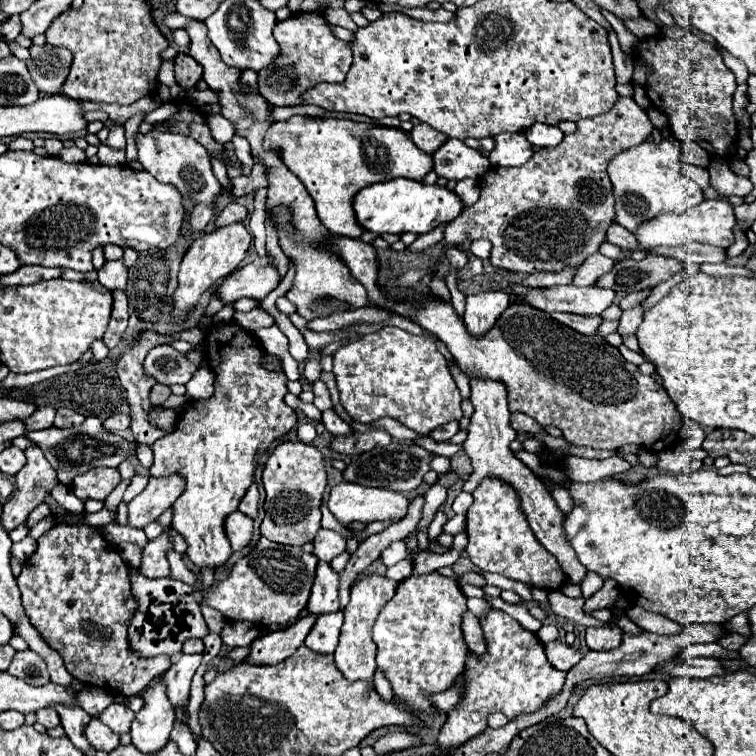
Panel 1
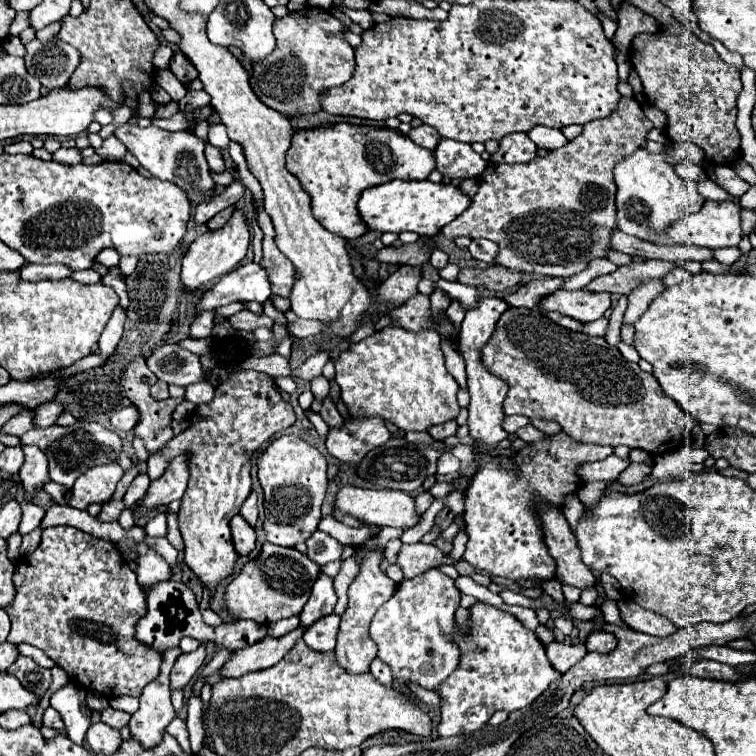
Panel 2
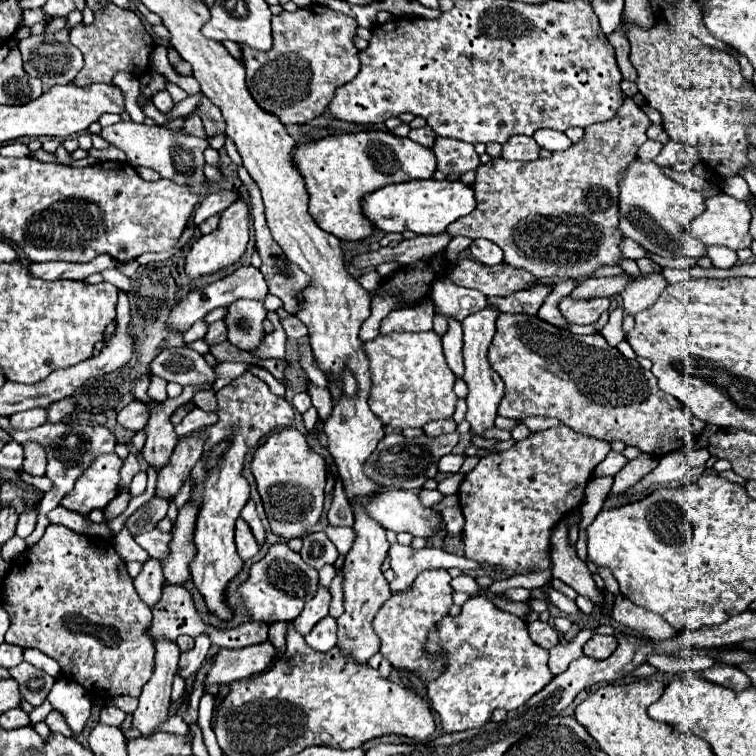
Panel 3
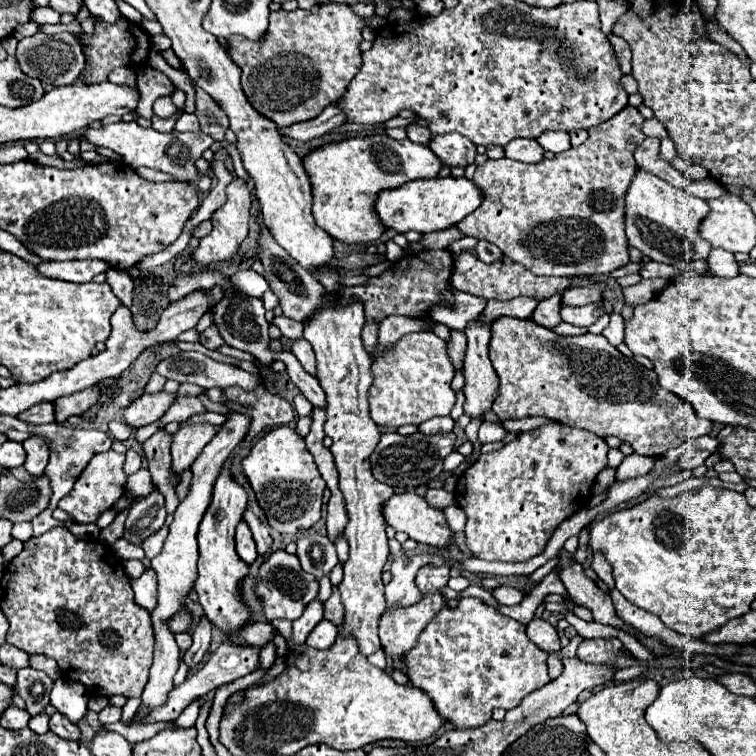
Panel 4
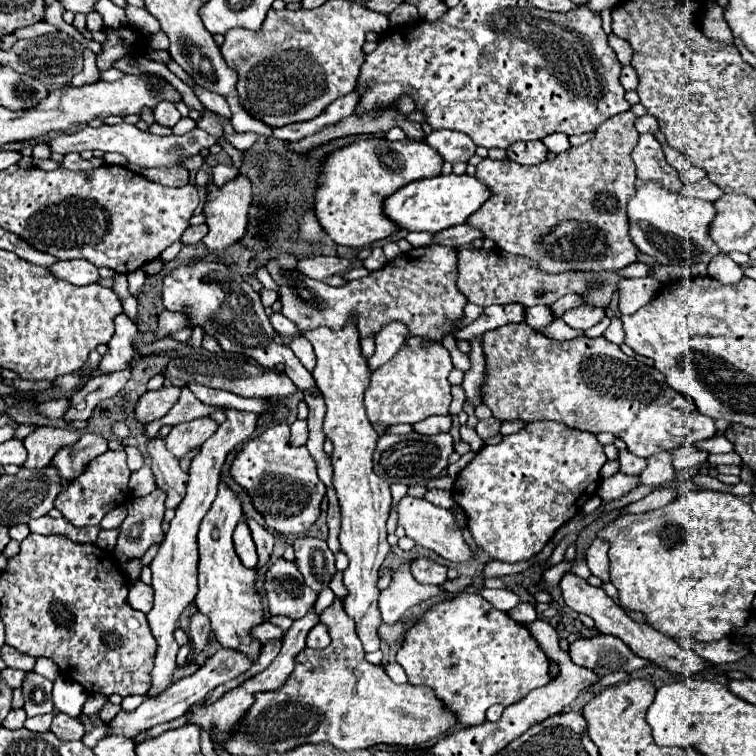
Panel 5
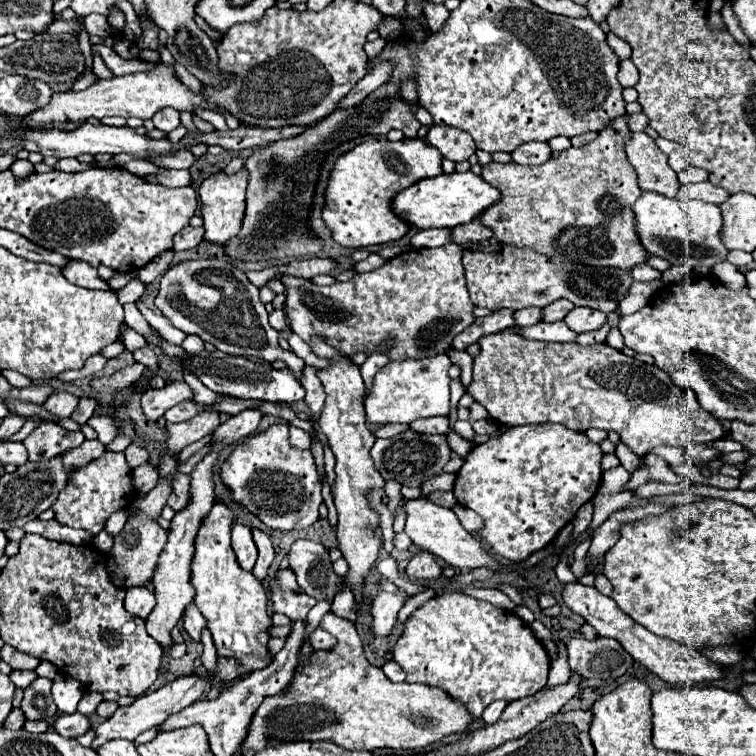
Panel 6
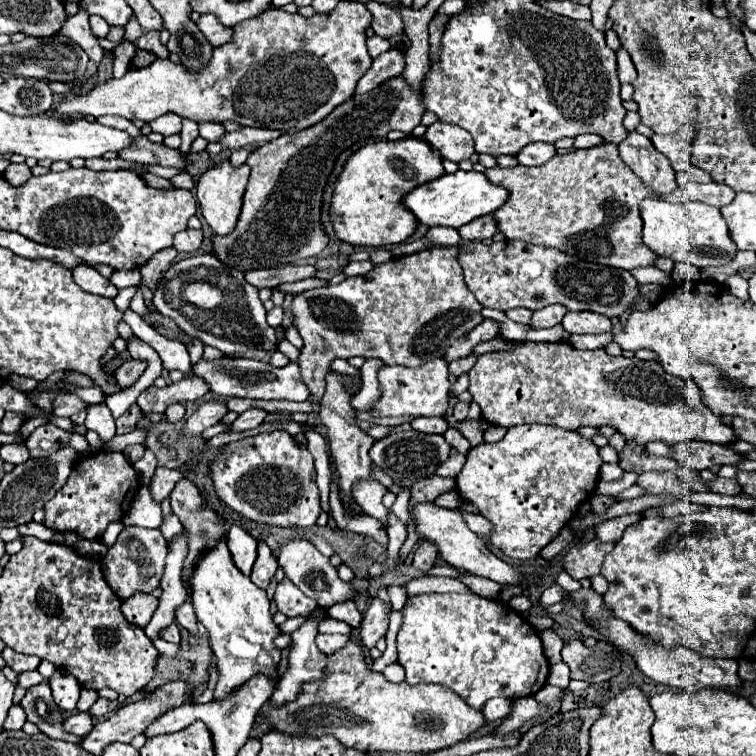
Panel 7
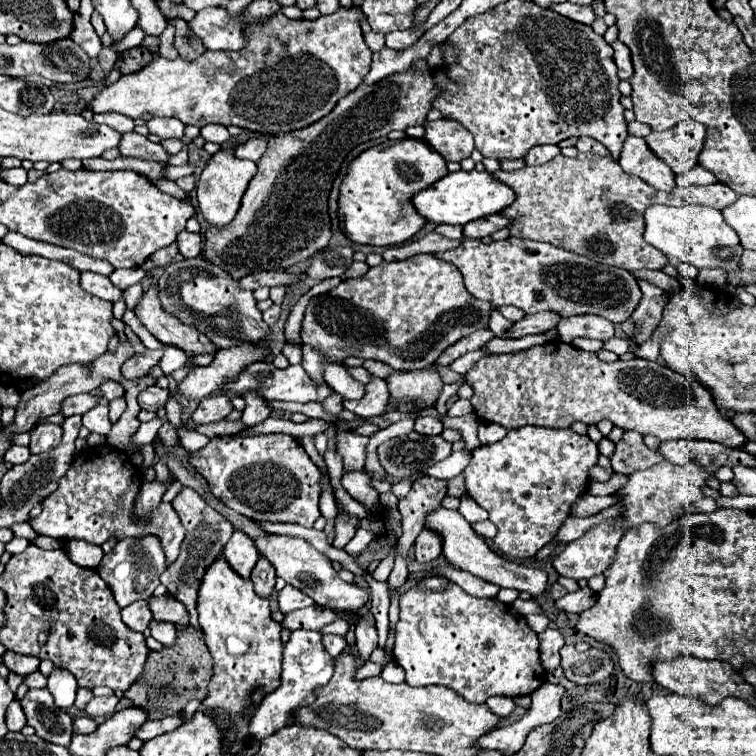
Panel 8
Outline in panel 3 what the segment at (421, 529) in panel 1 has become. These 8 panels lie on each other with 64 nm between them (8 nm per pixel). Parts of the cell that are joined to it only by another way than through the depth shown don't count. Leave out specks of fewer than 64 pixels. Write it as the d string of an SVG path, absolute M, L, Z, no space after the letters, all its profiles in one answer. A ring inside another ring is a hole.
M462 474L446 476L444 480L440 480L440 482L438 482L438 488L436 488L436 490L438 490L440 494L454 494L454 492L460 488L462 480L464 480L464 476L462 476ZM394 544L390 546L390 560L392 560L392 570L396 572L396 578L390 582L392 594L402 592L404 588L412 586L414 578L424 572L424 570L432 570L432 568L460 568L460 570L474 570L480 568L476 562L466 560L464 556L456 556L456 554L448 554L440 548L422 548L422 550L414 550L410 546L400 546Z

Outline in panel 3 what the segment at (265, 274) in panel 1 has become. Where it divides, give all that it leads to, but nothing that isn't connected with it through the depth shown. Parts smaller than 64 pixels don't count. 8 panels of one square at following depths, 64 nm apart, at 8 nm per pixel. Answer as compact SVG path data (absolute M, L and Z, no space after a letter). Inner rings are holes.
M252 264L250 266L240 266L238 270L234 270L232 274L220 278L218 282L214 284L208 284L196 292L190 292L180 304L176 304L170 312L170 318L168 318L168 324L174 328L174 330L188 330L196 320L204 318L210 310L218 308L218 306L226 306L226 304L232 304L240 298L250 298L250 300L264 300L268 294L268 286L266 286L266 280L262 276L262 272L258 268L254 268Z

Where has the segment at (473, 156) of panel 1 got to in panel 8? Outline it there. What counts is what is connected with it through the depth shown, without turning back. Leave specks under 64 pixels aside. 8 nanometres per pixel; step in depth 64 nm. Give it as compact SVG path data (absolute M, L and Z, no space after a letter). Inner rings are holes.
M440 118L436 122L426 122L424 128L426 128L424 140L448 162L460 162L468 158L474 150L472 134L458 122Z

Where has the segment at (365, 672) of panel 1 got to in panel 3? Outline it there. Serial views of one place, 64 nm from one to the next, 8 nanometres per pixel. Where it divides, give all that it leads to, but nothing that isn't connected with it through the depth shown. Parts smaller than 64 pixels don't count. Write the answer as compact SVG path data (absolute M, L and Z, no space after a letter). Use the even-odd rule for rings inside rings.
M362 508L354 510L356 522L356 540L350 552L346 554L344 570L346 570L346 580L344 580L344 608L346 612L338 618L338 648L342 656L354 660L356 664L366 664L380 648L380 640L372 630L372 618L380 610L380 606L392 596L390 592L390 582L382 574L382 562L388 556L388 542L386 542L386 530L372 520Z

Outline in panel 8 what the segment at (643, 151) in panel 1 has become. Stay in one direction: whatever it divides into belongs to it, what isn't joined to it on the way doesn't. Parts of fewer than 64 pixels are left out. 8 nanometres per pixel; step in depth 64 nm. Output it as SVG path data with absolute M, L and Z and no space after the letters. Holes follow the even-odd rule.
M656 204L644 212L646 230L644 240L658 248L672 262L688 262L696 268L724 268L728 272L738 270L742 246L736 232L724 222L722 214L716 208L704 208L698 204L688 206L664 206Z

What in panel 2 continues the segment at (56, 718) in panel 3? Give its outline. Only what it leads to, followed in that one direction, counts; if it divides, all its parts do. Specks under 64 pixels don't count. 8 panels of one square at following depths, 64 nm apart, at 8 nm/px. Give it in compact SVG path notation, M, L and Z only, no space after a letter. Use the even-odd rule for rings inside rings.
M46 708L44 716L42 716L42 724L48 728L56 728L56 730L64 730L64 722L60 720L60 714L54 708Z

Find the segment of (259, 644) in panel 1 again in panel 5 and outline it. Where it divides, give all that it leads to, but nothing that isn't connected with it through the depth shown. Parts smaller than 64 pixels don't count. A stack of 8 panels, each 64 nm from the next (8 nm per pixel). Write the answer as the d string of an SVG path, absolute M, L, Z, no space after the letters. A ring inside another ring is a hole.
M218 648L214 656L210 656L194 674L186 676L186 678L180 678L178 682L174 682L170 688L166 688L160 696L156 698L144 698L144 702L134 710L134 712L120 712L112 722L112 732L110 734L120 734L120 736L136 736L138 732L142 730L148 730L156 724L162 724L162 722L170 722L178 716L182 716L190 706L206 700L208 692L212 692L216 686L220 684L226 684L230 680L236 680L238 676L242 676L244 672L248 672L252 666L252 660L248 660L248 656L244 656L244 652L236 652L232 648Z

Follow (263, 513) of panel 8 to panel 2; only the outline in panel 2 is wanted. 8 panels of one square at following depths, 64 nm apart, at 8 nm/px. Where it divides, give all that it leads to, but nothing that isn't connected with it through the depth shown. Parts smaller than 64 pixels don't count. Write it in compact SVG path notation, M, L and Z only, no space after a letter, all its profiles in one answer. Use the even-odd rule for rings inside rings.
M286 434L274 440L258 458L258 478L264 488L264 532L266 540L278 546L296 546L306 542L316 532L322 518L320 506L324 502L328 476L326 458L296 434Z

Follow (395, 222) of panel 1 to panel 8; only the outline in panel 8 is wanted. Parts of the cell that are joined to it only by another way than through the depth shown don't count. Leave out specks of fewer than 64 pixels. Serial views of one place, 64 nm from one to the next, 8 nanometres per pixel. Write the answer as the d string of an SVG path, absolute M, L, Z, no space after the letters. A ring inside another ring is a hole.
M458 170L454 174L446 174L440 182L434 182L432 186L420 190L420 194L412 198L412 204L422 218L434 224L454 224L454 226L464 226L472 220L502 212L512 202L514 202L512 188L490 178L488 172L478 172L478 170L470 172Z

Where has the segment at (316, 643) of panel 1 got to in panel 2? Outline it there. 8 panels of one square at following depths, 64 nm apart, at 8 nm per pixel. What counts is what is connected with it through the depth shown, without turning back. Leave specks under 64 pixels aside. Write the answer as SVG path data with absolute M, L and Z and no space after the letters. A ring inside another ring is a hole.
M332 614L332 616L324 616L320 620L316 620L316 624L312 624L306 634L304 634L304 642L316 650L316 652L328 652L334 650L336 646L336 636L338 636L338 626L340 626L340 616Z

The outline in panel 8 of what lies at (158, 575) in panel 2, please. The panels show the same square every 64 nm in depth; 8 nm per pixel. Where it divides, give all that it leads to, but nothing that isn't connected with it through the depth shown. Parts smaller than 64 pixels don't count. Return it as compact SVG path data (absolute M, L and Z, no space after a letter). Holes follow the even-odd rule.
M136 600L136 604L122 610L122 620L136 632L144 632L152 622L152 612L148 610L148 600Z

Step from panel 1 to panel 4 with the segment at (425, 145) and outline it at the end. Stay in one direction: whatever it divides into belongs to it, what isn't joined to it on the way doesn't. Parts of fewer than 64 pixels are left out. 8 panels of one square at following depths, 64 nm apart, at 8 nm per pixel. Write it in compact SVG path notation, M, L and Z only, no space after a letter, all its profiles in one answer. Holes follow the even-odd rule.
M408 124L406 132L408 132L408 138L412 142L418 142L418 144L428 144L432 140L432 132L428 128L422 128L422 126L416 126L416 124Z

